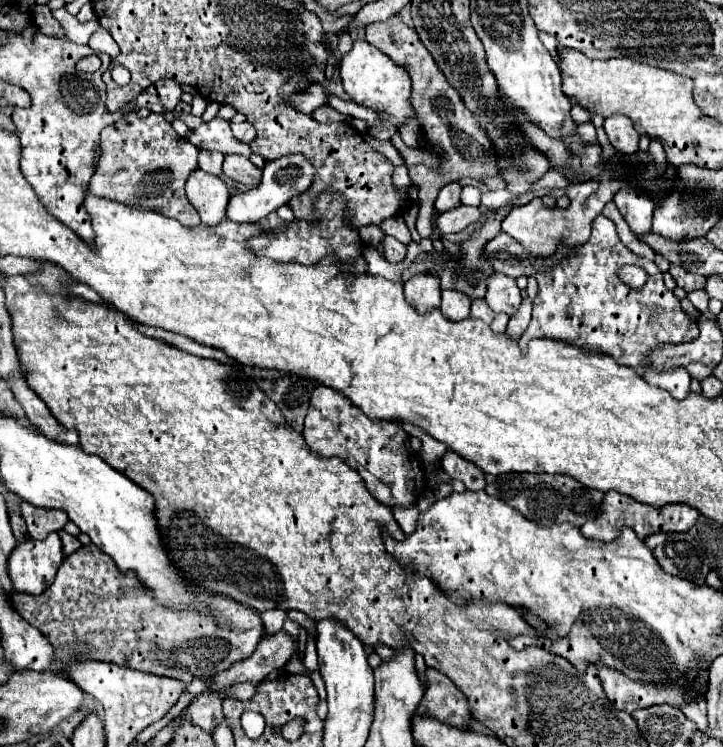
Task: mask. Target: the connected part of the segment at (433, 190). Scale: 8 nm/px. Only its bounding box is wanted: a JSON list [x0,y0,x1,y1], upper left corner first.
[366,15,500,237]

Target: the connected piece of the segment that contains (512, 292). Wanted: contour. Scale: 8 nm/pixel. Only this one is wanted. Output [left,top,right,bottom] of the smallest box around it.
[486,273,522,315]

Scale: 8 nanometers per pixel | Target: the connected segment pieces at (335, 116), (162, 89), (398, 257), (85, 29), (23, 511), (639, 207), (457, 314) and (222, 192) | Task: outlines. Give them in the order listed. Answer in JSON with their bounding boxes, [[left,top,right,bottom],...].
[[312,105,352,123],[146,79,182,113],[382,237,406,263],[52,7,98,43],[20,501,68,539],[614,187,654,235],[440,289,472,321],[186,169,230,225]]

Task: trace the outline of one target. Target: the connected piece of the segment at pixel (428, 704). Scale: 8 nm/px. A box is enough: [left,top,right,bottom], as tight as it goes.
[416,667,472,731]

